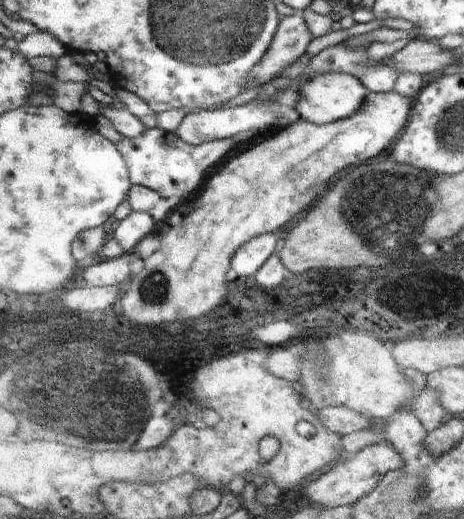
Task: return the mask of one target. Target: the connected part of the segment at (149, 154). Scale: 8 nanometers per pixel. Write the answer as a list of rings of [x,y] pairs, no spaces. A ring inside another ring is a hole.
[[[155,127],[147,129],[143,135],[132,139],[124,137],[118,147],[123,153],[124,159],[128,161],[134,185],[146,186],[154,190],[160,197],[177,196],[183,200],[183,198],[187,198],[185,194],[193,192],[203,182],[207,172],[225,154],[229,154],[235,148],[235,144],[240,141],[240,137],[229,137],[209,141],[207,144],[190,145],[175,134]],[[235,139],[238,142],[235,142]]]

